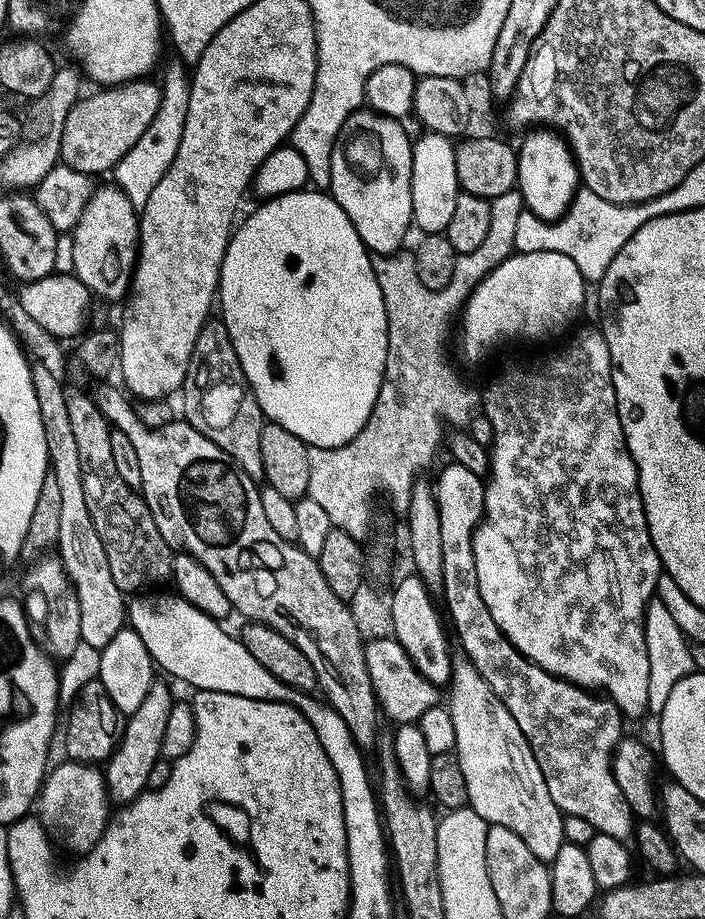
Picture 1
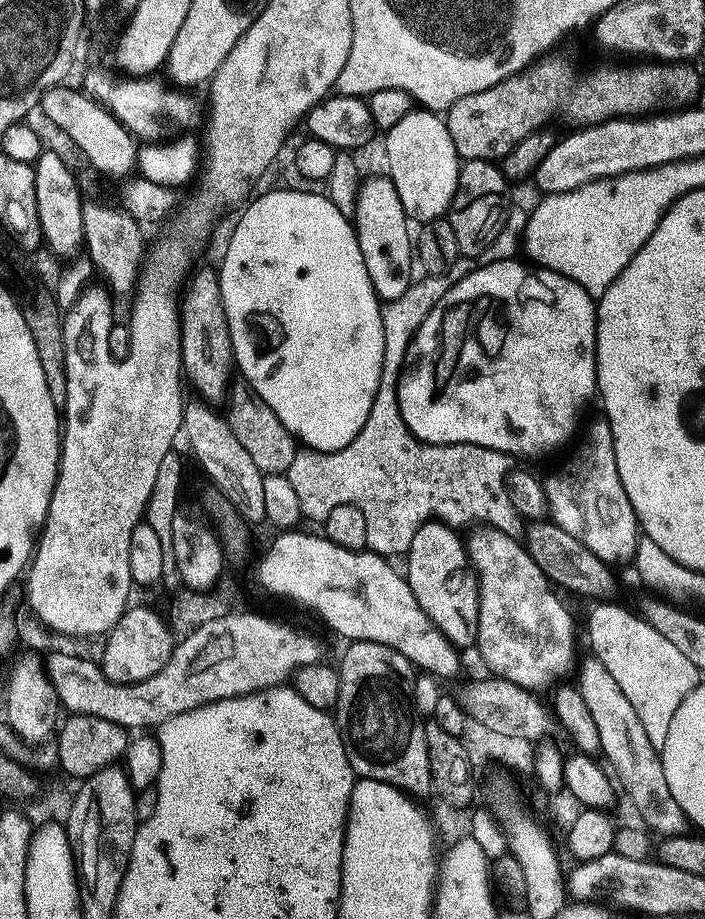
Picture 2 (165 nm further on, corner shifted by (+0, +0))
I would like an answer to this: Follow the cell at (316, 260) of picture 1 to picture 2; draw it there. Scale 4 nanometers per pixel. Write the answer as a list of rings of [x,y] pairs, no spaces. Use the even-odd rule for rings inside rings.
[[[268,192],[265,196],[258,196],[243,209],[244,217],[237,222],[236,229],[232,232],[232,241],[224,252],[224,265],[219,265],[218,268],[226,318],[232,335],[232,349],[236,355],[235,367],[239,375],[240,372],[244,375],[241,377],[246,383],[264,399],[266,406],[278,414],[280,421],[298,438],[301,445],[317,452],[343,452],[346,446],[350,446],[350,442],[354,442],[354,438],[358,438],[362,426],[366,426],[382,382],[386,358],[382,300],[376,297],[379,296],[378,289],[366,268],[353,221],[344,216],[327,195],[315,196],[312,192]]]

